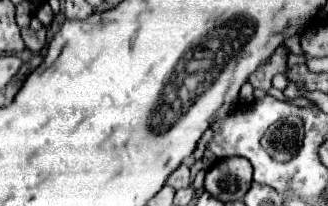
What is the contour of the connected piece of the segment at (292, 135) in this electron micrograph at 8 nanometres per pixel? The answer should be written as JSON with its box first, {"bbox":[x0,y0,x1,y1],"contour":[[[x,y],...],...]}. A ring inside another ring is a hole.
{"bbox":[263,115,305,161],"contour":[[[293,115],[283,121],[277,121],[273,127],[269,127],[267,135],[263,137],[263,147],[277,161],[287,161],[303,145],[303,135],[305,135],[303,119]]]}

